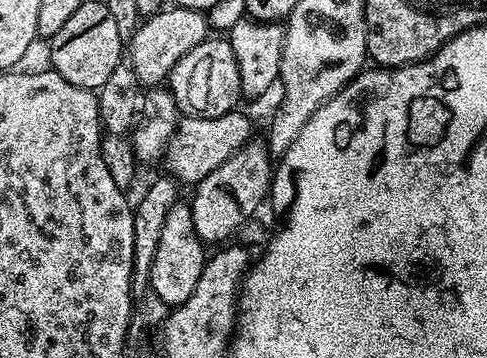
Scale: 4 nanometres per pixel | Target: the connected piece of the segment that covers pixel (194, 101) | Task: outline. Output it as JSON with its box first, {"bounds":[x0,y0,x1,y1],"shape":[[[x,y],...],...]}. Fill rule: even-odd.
{"bounds":[167,36,244,118],"shape":[[[211,36],[187,52],[168,74],[167,88],[185,116],[216,118],[236,109],[244,93],[237,56],[233,54],[230,41],[223,36]]]}

